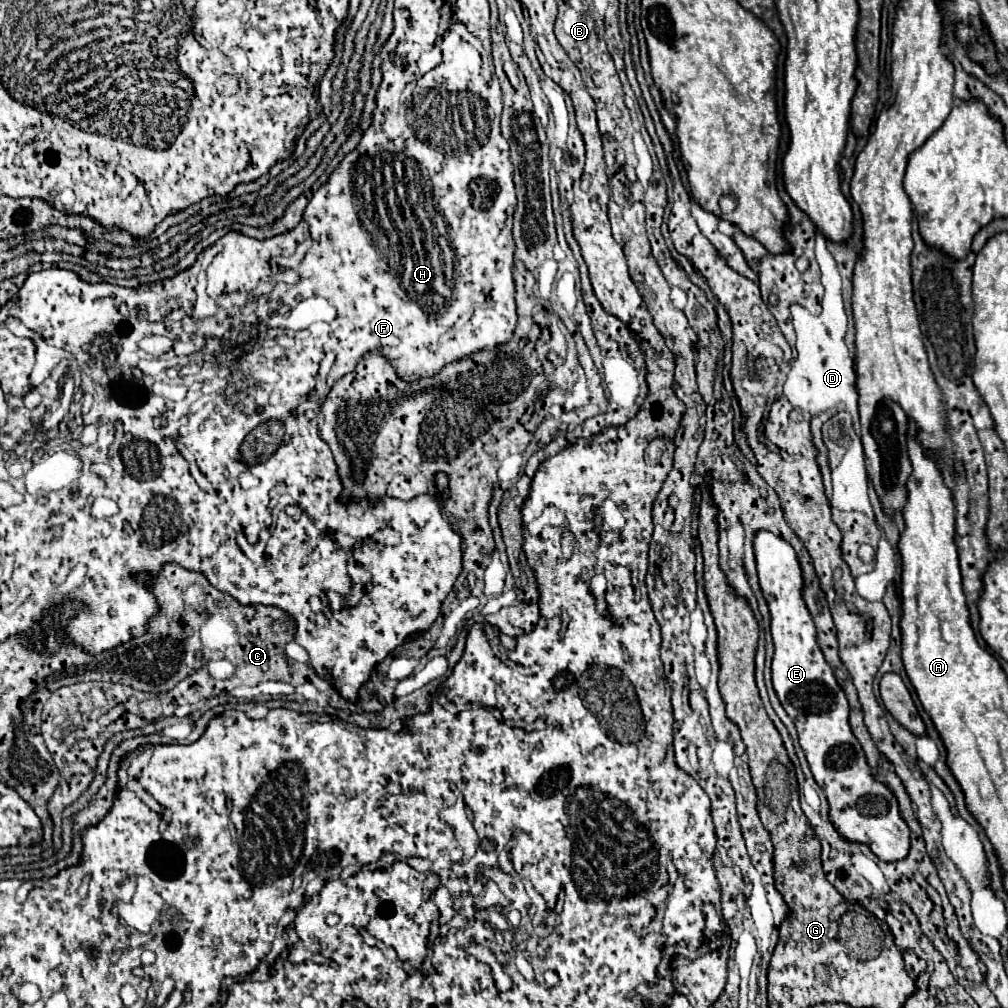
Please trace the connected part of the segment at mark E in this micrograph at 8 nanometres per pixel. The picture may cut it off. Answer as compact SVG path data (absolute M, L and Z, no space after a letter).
M758 530L758 534L754 534L754 556L758 564L760 588L770 610L770 632L774 640L772 684L782 708L796 724L798 740L814 780L826 794L830 822L844 840L868 846L878 860L902 860L910 848L910 830L900 818L894 794L872 778L864 752L850 730L848 700L838 686L832 668L824 660L824 654L816 642L814 622L800 596L802 570L796 552L776 534Z

